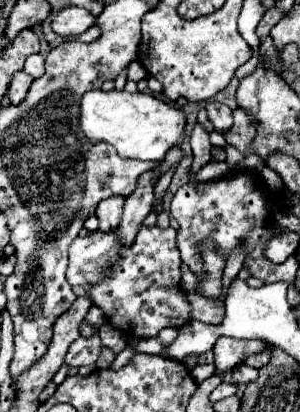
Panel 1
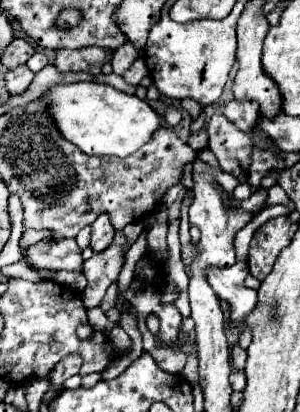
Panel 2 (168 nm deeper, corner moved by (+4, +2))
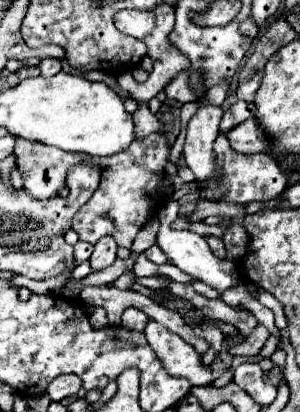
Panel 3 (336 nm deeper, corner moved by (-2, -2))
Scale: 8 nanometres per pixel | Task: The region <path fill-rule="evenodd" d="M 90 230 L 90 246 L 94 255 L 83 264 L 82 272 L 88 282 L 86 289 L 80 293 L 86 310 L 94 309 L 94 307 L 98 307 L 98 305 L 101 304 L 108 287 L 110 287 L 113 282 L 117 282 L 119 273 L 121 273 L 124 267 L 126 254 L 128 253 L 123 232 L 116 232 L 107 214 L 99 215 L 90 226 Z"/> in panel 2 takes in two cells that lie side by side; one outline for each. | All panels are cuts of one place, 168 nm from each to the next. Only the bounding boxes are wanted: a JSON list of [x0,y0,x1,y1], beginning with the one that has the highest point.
[[90,214,116,254],[80,232,127,310]]

